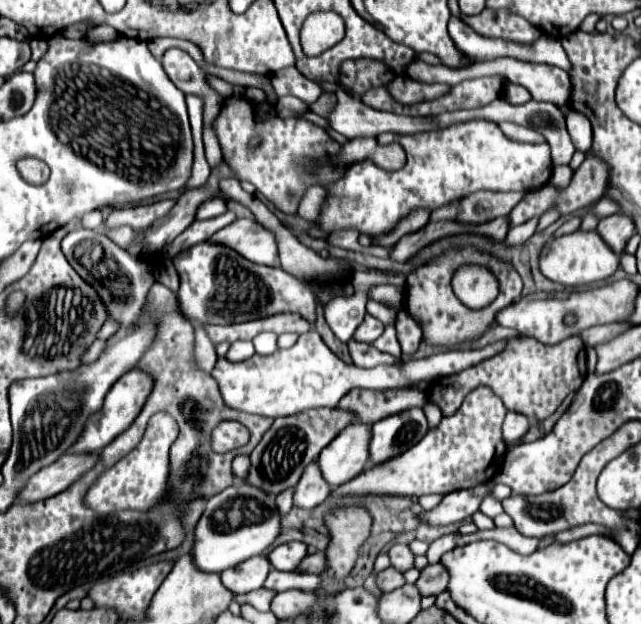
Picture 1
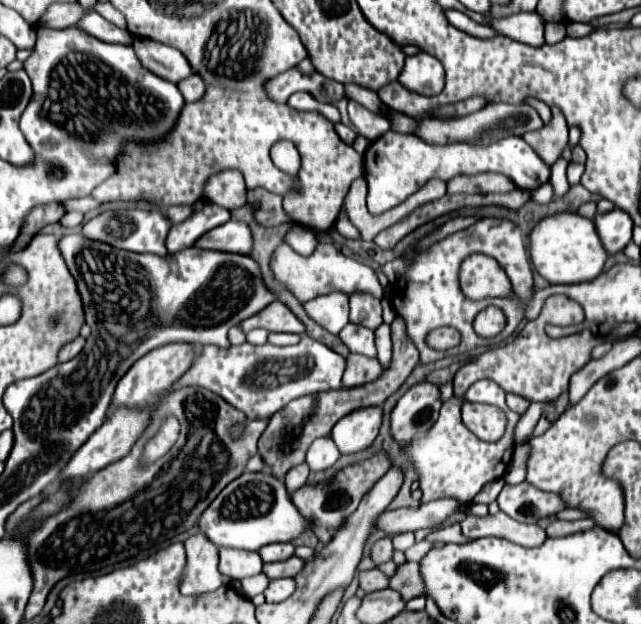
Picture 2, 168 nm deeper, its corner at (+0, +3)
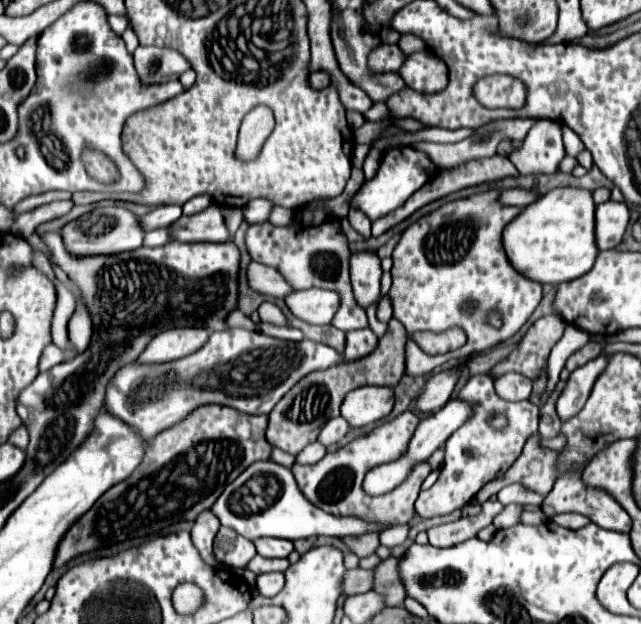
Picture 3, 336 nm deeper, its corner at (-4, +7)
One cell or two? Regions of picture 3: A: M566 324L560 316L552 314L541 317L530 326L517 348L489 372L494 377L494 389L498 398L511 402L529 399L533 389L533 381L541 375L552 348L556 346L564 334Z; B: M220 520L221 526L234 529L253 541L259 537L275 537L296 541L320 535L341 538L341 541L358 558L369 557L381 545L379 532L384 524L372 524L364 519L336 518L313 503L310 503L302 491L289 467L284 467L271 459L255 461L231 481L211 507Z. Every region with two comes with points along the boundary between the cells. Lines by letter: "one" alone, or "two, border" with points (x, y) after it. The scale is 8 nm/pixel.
A: two, border (494, 378), (504, 372), (512, 371), (519, 372), (533, 380)
B: two, border (378, 532), (374, 530), (365, 531), (361, 534), (349, 534), (341, 538)

